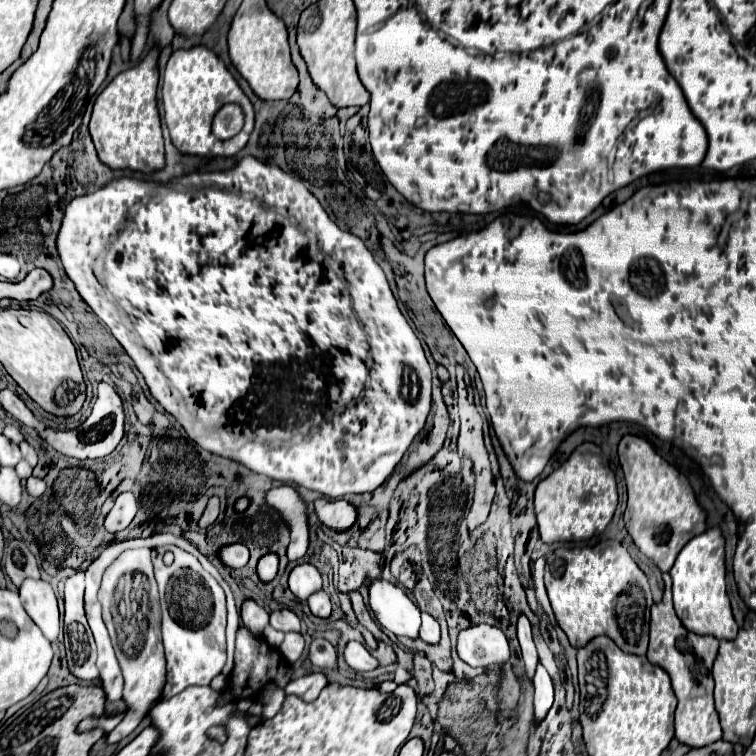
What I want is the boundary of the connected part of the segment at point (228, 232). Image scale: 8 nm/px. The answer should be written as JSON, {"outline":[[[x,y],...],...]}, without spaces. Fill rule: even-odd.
{"outline":[[[244,156],[236,164],[236,168],[226,172],[196,174],[192,182],[194,182],[194,188],[200,188],[200,190],[192,190],[192,192],[178,192],[172,188],[168,188],[168,192],[158,190],[146,204],[138,208],[136,216],[130,220],[126,220],[128,210],[136,202],[140,202],[144,196],[150,196],[150,188],[156,188],[154,184],[142,182],[142,186],[136,188],[134,178],[120,178],[110,182],[98,192],[74,198],[66,206],[66,214],[58,232],[58,252],[60,252],[60,260],[64,264],[68,278],[76,284],[84,302],[110,328],[110,332],[122,344],[126,354],[134,360],[152,396],[170,414],[176,416],[178,408],[182,408],[182,416],[190,416],[188,436],[196,440],[200,446],[202,446],[204,432],[212,432],[212,428],[232,422],[240,430],[244,430],[252,440],[246,442],[240,450],[232,450],[232,452],[228,450],[224,456],[246,464],[250,470],[258,474],[264,474],[284,484],[310,488],[314,492],[320,492],[326,498],[374,492],[392,474],[394,466],[406,454],[416,434],[424,428],[424,422],[430,412],[430,388],[432,388],[430,384],[432,370],[424,356],[422,344],[418,336],[414,334],[414,330],[410,328],[410,324],[406,322],[406,318],[402,316],[382,268],[376,264],[374,256],[370,254],[370,250],[364,246],[364,242],[358,236],[340,230],[328,218],[320,202],[310,194],[307,183],[296,174],[286,174],[278,166],[268,166],[256,160],[254,156]],[[326,256],[334,260],[336,264],[334,268],[340,268],[340,272],[328,266]],[[326,422],[328,422],[328,436],[308,438],[308,432],[320,430]]]}

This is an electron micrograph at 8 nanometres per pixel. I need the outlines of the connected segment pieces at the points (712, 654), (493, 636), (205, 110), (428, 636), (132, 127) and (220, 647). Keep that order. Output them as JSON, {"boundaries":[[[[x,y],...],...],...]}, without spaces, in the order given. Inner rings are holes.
{"boundaries":[[[[666,588],[660,604],[652,606],[650,618],[650,646],[648,660],[668,672],[672,688],[678,698],[676,708],[676,738],[690,748],[704,748],[722,738],[718,712],[714,710],[714,680],[710,676],[712,664],[718,654],[718,640],[714,636],[698,636],[688,632],[672,608],[672,594]]],[[[478,624],[462,630],[458,634],[456,650],[458,656],[470,666],[476,666],[476,658],[480,660],[482,666],[504,664],[510,658],[506,634],[490,624]]],[[[196,46],[190,50],[176,50],[172,52],[166,72],[164,72],[164,86],[162,86],[162,104],[164,104],[164,120],[170,130],[172,144],[182,154],[196,154],[196,156],[234,156],[238,154],[254,128],[254,112],[248,96],[242,92],[234,76],[228,72],[224,62],[208,48]],[[228,102],[236,102],[242,106],[246,114],[244,130],[230,138],[230,140],[218,140],[212,136],[210,126],[214,114]]],[[[422,614],[422,628],[420,628],[420,638],[428,644],[438,644],[440,642],[440,626],[430,614]]],[[[158,48],[136,66],[118,74],[98,96],[92,118],[90,134],[102,164],[112,170],[134,170],[152,174],[166,166],[164,162],[164,138],[160,128],[160,114],[156,108],[156,86],[158,86]]],[[[158,546],[152,552],[156,582],[162,604],[162,638],[168,660],[168,680],[162,698],[172,698],[194,684],[210,684],[226,664],[226,598],[220,584],[202,568],[196,556],[178,546]],[[164,552],[174,554],[170,566],[164,564]]]]}

